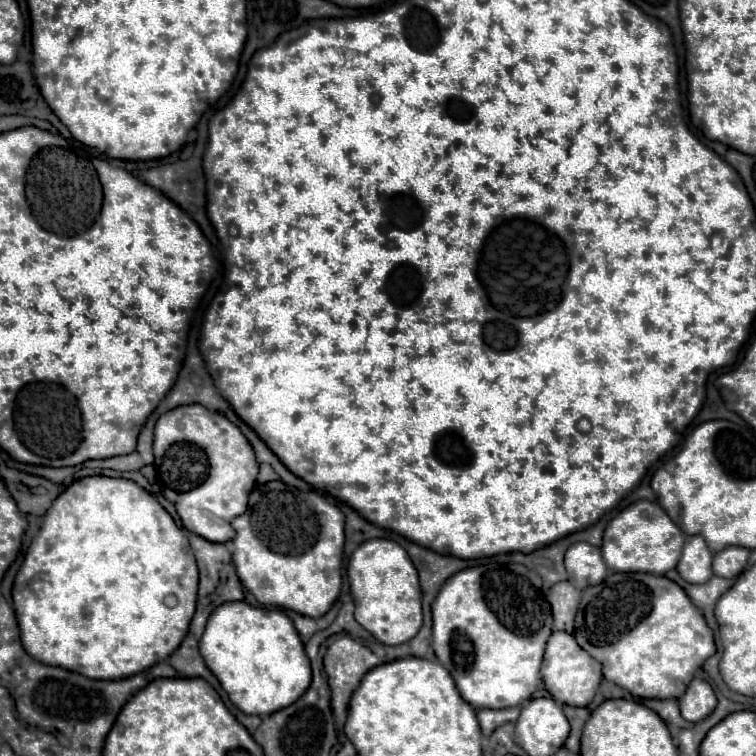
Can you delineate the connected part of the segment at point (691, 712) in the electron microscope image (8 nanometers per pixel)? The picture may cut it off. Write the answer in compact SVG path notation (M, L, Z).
M693 678L683 698L679 698L681 716L689 722L705 720L715 710L715 706L717 706L717 698L713 688L701 678Z

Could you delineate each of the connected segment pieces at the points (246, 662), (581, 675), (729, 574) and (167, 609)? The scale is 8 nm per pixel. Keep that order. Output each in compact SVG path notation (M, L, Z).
M225 602L215 608L207 620L207 628L203 632L199 652L209 666L209 670L217 676L223 690L229 694L229 700L243 710L245 714L273 714L289 704L297 702L311 684L311 662L305 654L303 642L289 620L287 614L279 610L251 606L247 602Z
M553 632L551 634L547 648L545 648L541 674L543 674L543 682L545 682L547 692L553 694L555 700L569 704L569 706L587 706L593 700L593 696L595 696L595 692L603 680L601 664L597 660L593 660L575 642L575 638L567 632Z
M741 546L725 548L713 556L713 572L721 578L735 578L747 566L749 550Z
M87 476L81 480L75 480L69 488L65 488L57 500L51 504L49 512L43 516L43 526L39 534L33 538L31 546L27 548L23 570L19 568L15 584L13 584L13 606L17 614L17 622L21 628L21 642L29 656L35 660L49 664L49 666L61 666L75 670L83 676L89 676L93 680L119 680L129 678L137 672L143 672L151 668L153 664L165 660L185 638L189 630L189 622L195 614L195 602L197 602L197 562L191 552L187 536L177 528L175 520L169 516L169 512L139 484L125 478L107 478L107 476Z

